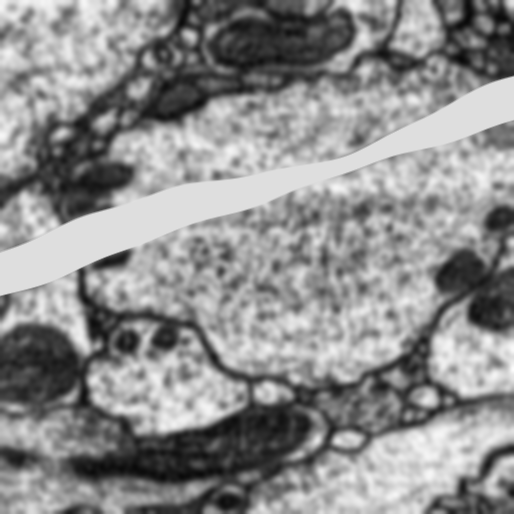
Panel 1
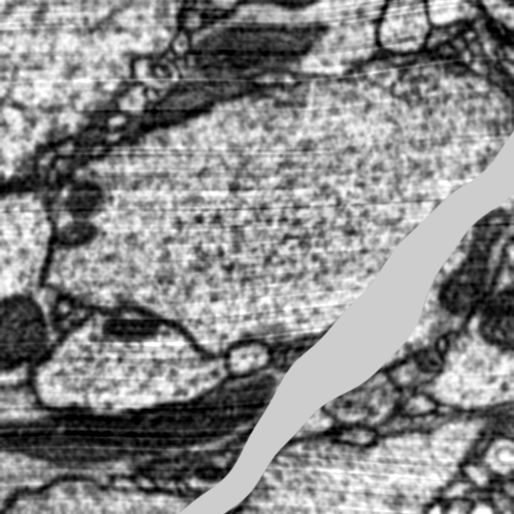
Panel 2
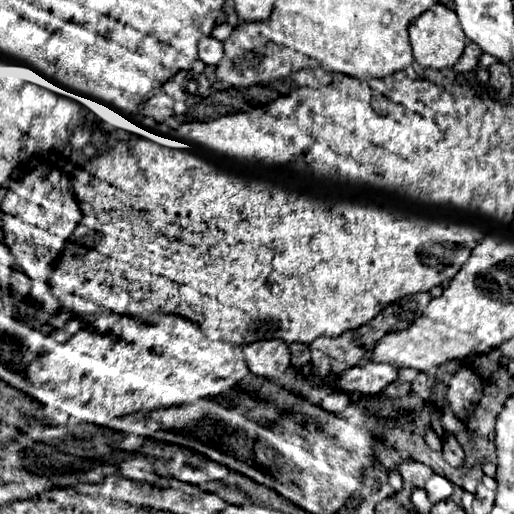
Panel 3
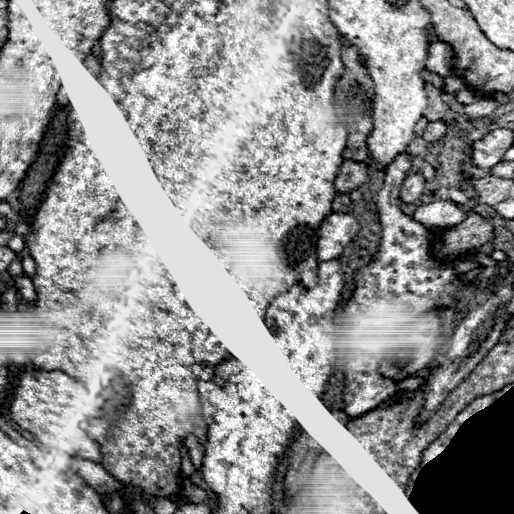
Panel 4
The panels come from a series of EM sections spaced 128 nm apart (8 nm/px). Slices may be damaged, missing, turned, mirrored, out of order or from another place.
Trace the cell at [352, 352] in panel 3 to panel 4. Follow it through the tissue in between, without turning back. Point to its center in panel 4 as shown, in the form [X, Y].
[352, 174]

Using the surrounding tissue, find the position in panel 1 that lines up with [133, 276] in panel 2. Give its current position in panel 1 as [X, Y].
[148, 297]

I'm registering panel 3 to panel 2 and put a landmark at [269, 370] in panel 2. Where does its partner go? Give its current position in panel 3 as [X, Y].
[285, 363]

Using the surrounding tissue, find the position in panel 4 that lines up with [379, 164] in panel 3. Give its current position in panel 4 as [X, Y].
[192, 45]

